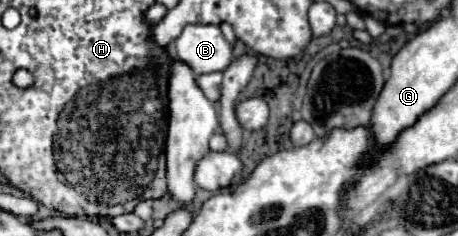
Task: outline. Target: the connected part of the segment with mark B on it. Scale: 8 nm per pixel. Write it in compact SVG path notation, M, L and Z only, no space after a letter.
M187 25L183 33L173 43L175 57L183 59L197 75L201 73L213 73L213 71L225 71L227 63L233 59L233 45L223 37L219 25Z

